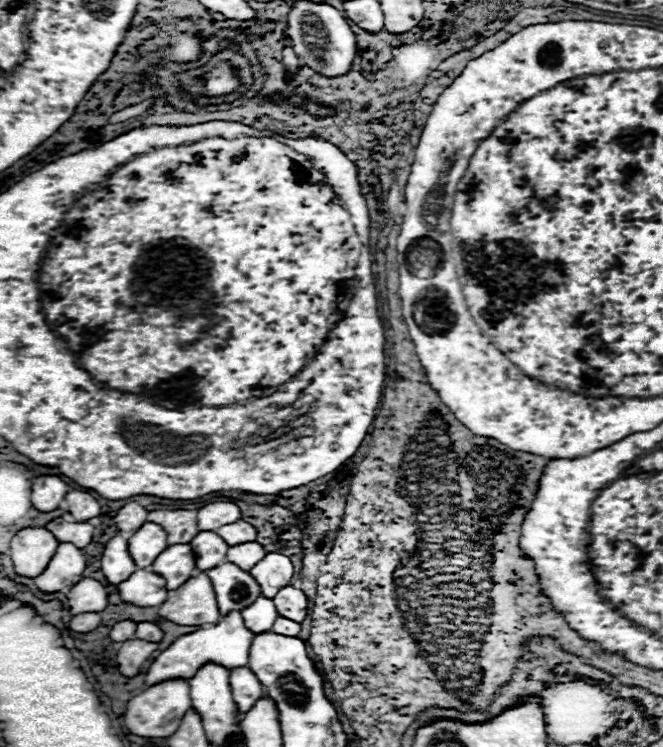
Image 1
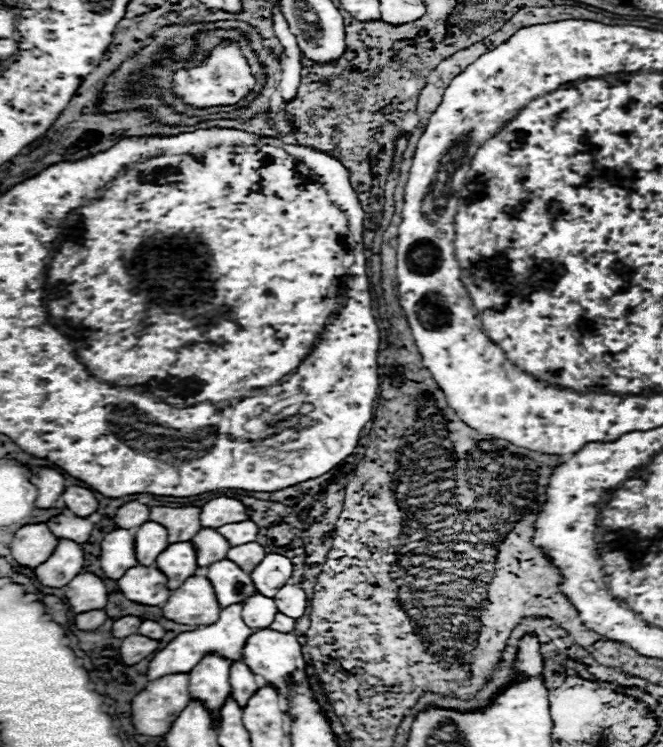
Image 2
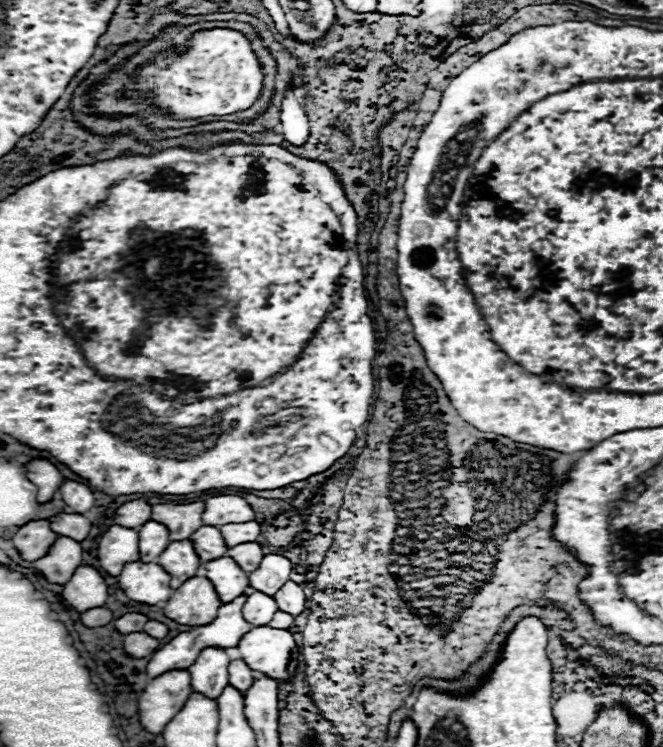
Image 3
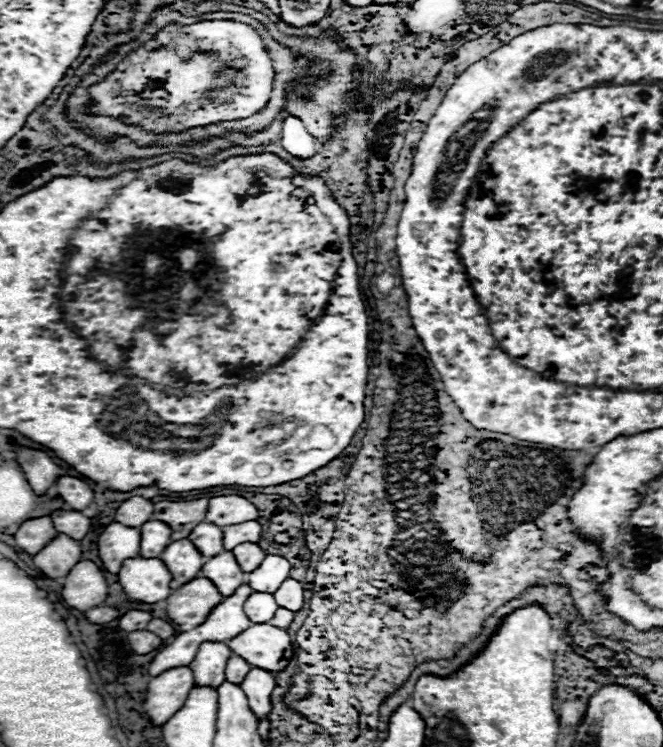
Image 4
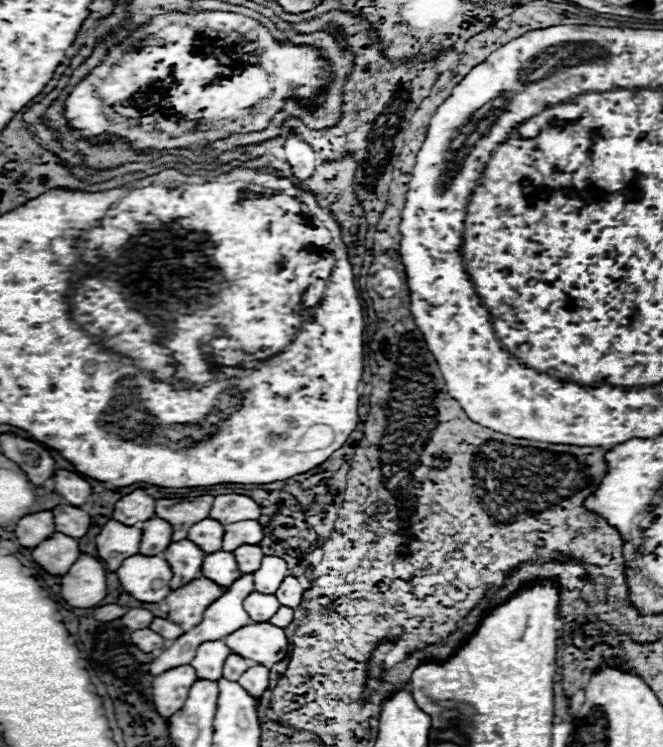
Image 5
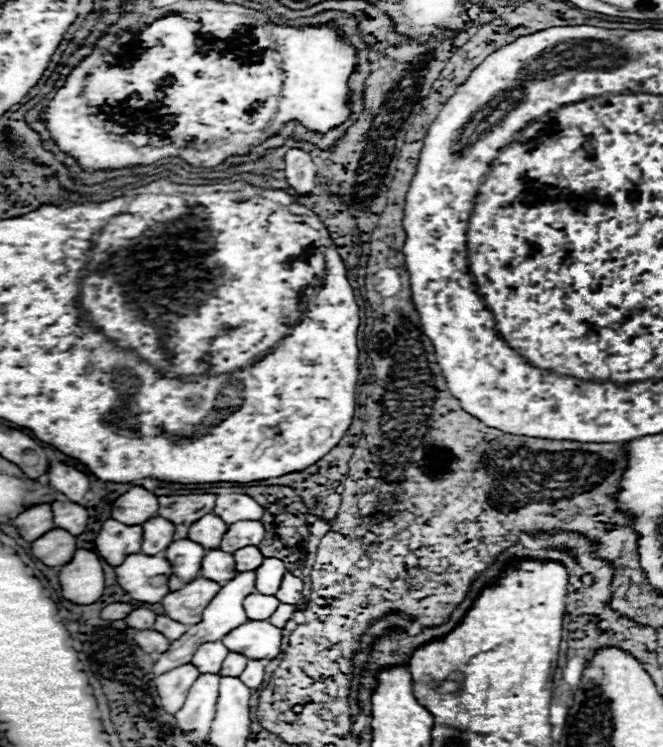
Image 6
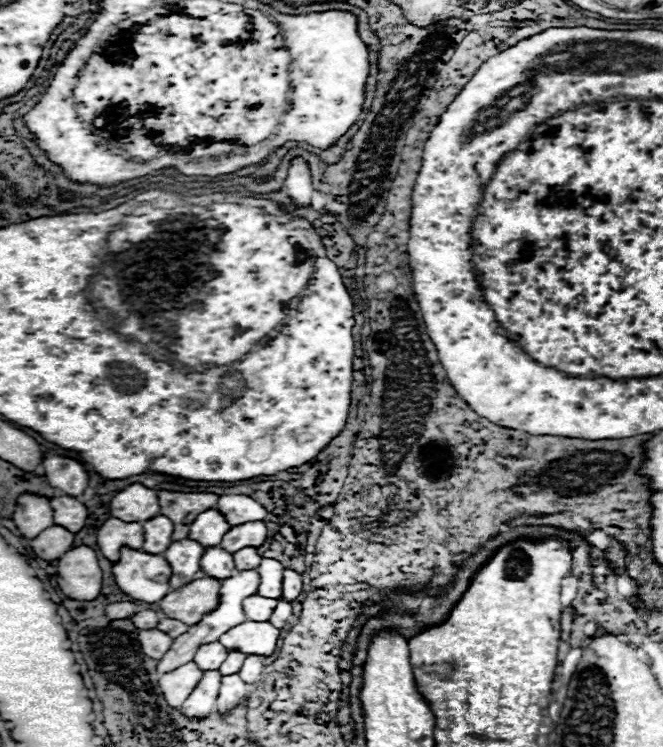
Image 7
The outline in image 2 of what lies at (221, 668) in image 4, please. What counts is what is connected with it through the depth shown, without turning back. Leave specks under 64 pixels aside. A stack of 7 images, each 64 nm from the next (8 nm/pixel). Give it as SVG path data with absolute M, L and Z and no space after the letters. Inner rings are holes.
M208 654L208 658L202 658L202 662L198 662L198 666L190 672L190 698L206 706L216 726L220 726L220 710L230 696L228 668L230 662Z

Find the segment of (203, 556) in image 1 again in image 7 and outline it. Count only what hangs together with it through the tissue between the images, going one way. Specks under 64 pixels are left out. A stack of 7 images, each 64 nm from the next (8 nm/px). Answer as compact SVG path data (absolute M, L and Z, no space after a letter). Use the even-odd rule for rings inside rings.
M206 510L198 514L198 518L190 524L190 534L188 538L194 538L196 542L202 542L202 546L218 546L222 542L222 536L230 530L232 526L222 518L218 510Z

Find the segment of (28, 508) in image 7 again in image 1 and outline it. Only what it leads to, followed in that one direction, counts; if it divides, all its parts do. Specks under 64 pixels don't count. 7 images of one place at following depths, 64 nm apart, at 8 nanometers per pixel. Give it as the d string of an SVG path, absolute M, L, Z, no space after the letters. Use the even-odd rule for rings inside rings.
M24 528L10 542L10 558L16 576L36 578L40 576L54 552L58 540L46 528Z

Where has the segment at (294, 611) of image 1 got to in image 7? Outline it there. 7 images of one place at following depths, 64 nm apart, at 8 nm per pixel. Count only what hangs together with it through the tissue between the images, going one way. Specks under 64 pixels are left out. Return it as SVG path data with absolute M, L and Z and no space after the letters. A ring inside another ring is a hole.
M284 570L284 580L282 580L282 598L286 602L292 602L300 596L302 592L302 578L294 570Z

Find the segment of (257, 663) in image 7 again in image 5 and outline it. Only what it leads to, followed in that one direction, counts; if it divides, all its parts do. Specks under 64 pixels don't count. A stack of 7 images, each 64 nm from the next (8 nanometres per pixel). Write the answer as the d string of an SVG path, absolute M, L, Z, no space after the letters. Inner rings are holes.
M250 666L250 670L246 670L246 674L242 674L242 678L238 680L240 686L252 696L252 698L260 698L270 684L270 670L266 666Z

